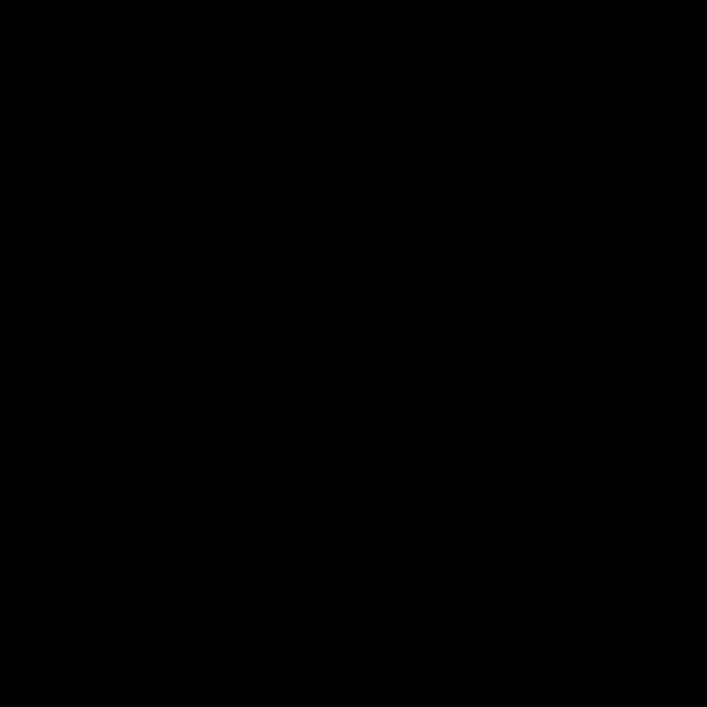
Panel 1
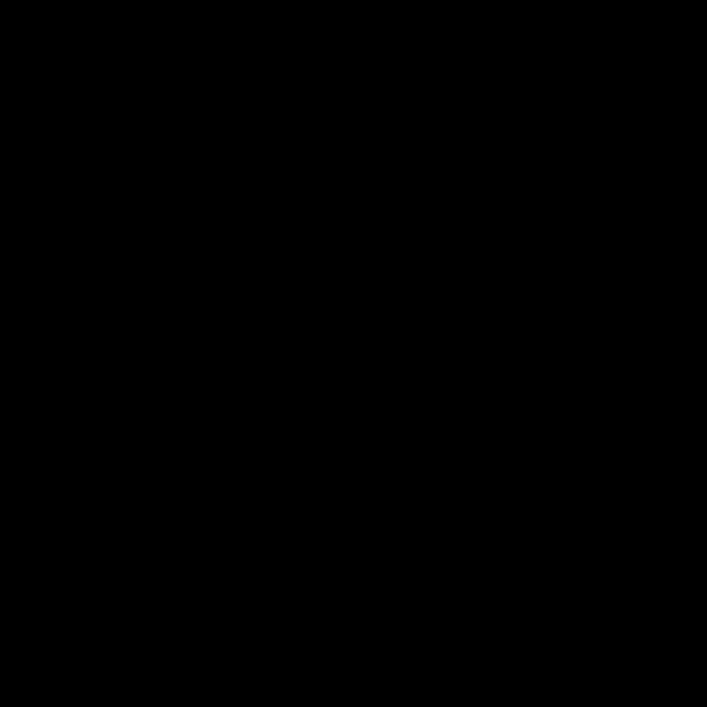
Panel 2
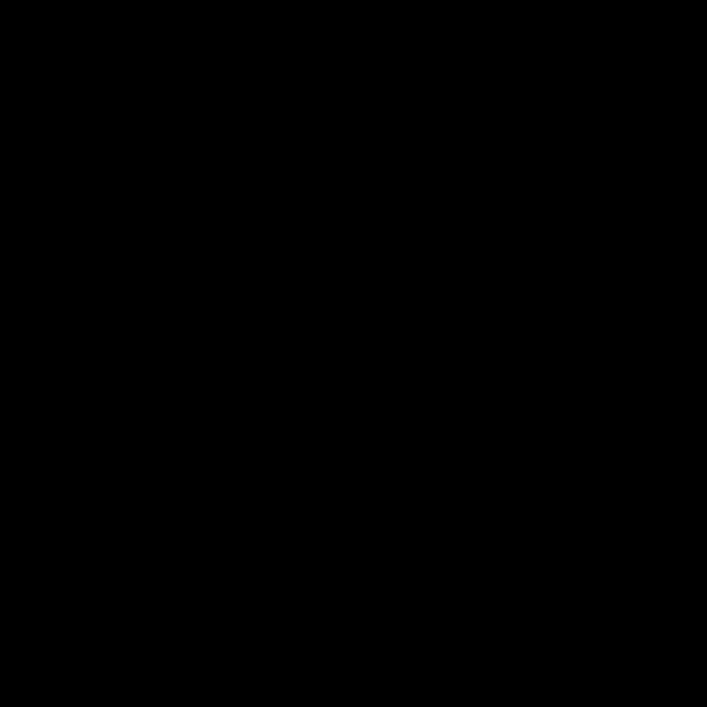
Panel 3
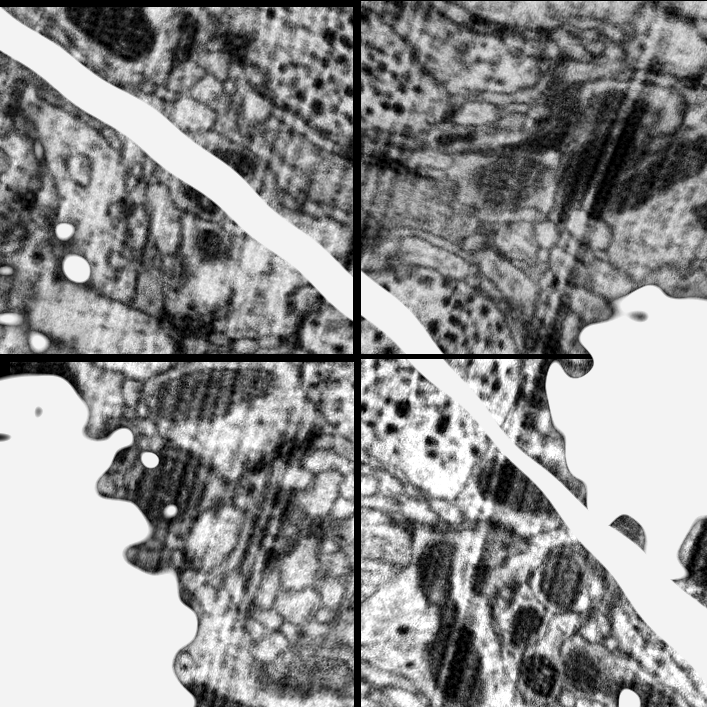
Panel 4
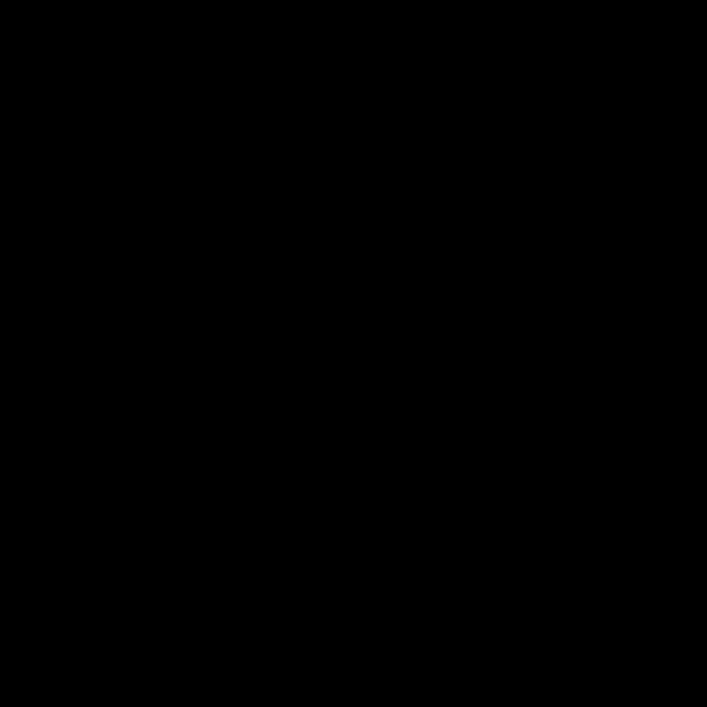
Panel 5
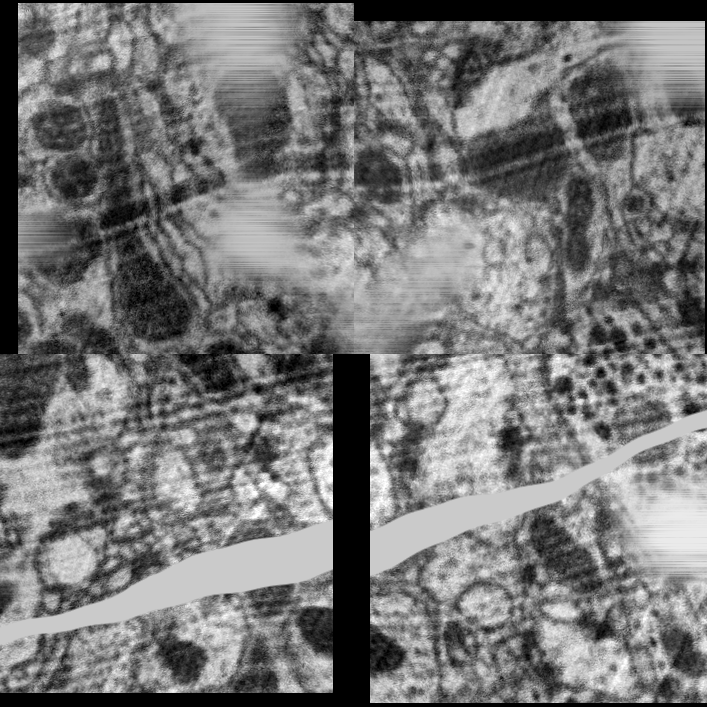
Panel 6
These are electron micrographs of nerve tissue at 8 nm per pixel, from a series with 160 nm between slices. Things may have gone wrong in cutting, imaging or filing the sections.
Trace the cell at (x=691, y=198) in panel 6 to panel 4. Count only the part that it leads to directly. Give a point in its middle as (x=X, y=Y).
(x=664, y=43)

